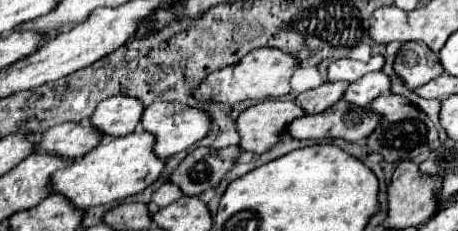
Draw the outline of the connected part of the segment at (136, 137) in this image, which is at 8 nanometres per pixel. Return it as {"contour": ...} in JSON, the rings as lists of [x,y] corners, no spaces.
{"contour":[[[130,133],[126,137],[104,139],[84,157],[76,159],[72,165],[54,171],[50,179],[50,191],[64,195],[76,209],[88,209],[94,205],[108,205],[130,195],[144,191],[152,185],[162,169],[164,161],[158,159],[152,151],[152,135],[150,133]]]}

